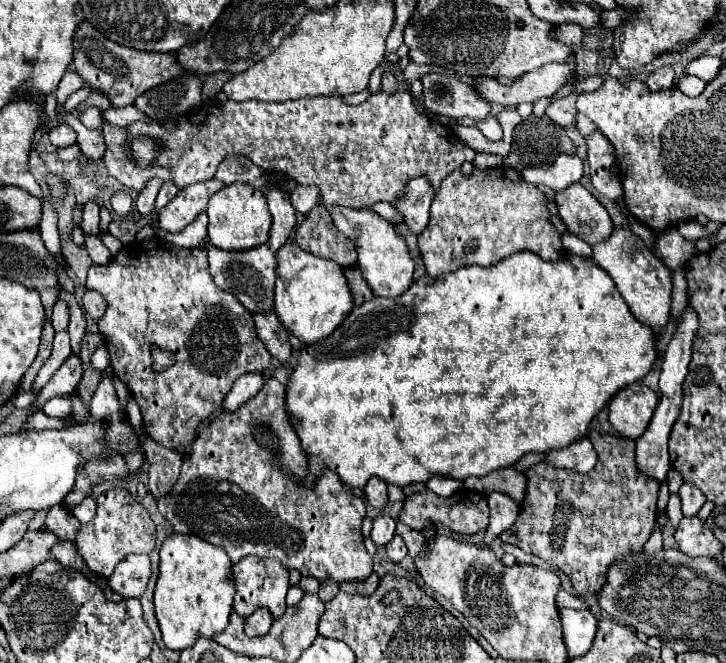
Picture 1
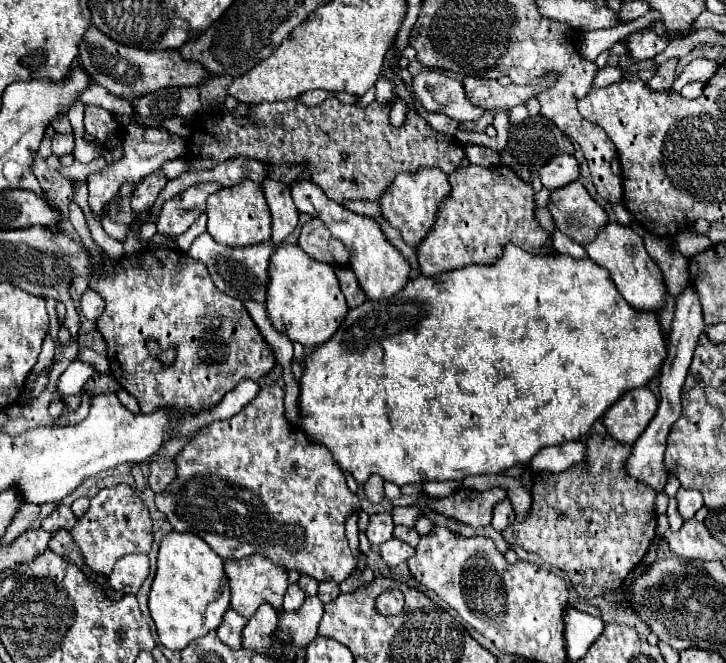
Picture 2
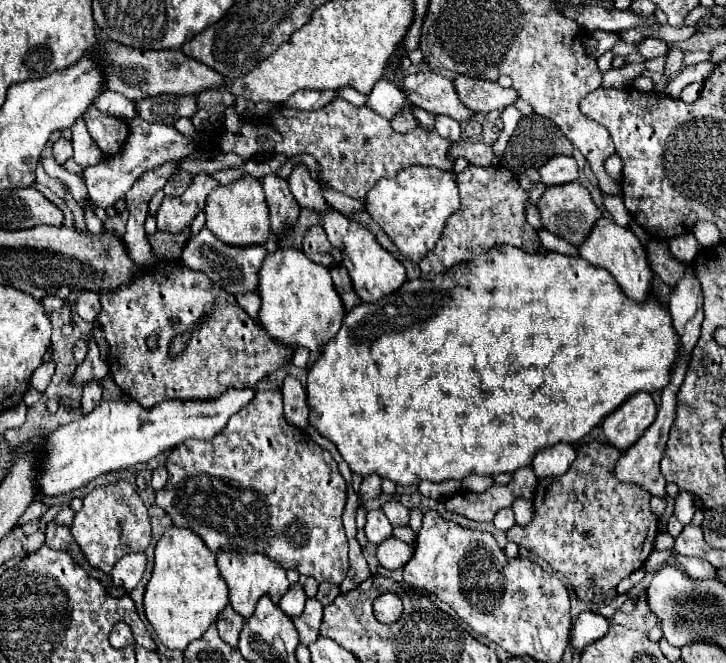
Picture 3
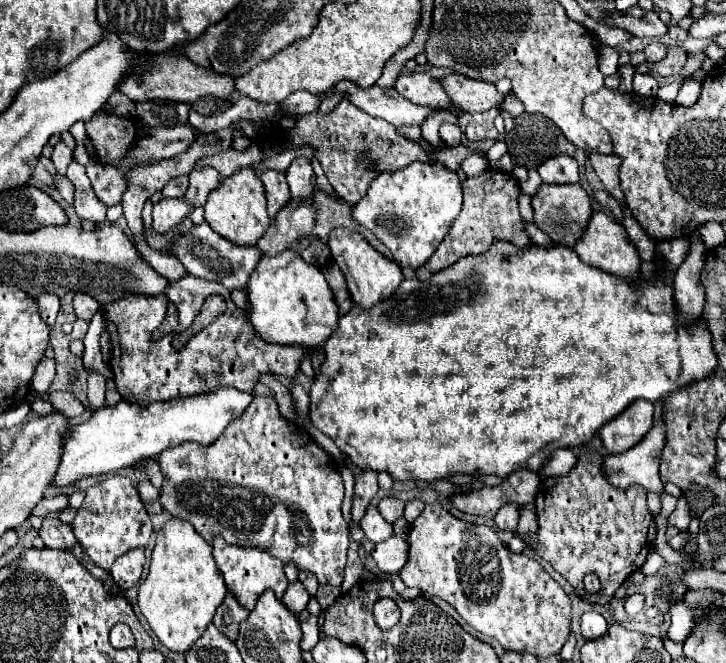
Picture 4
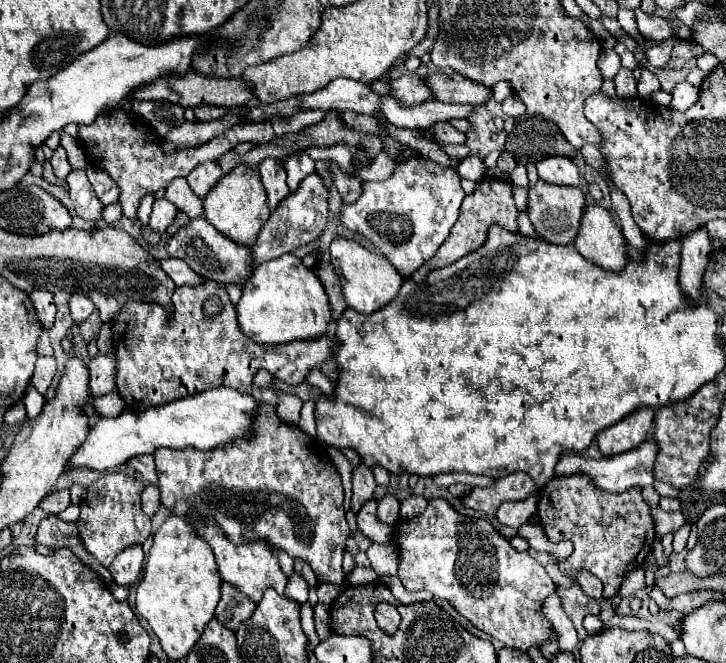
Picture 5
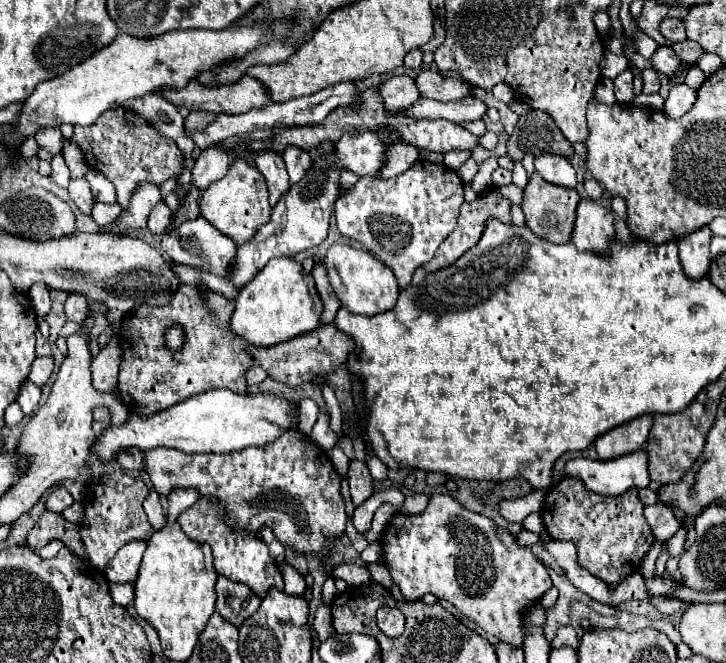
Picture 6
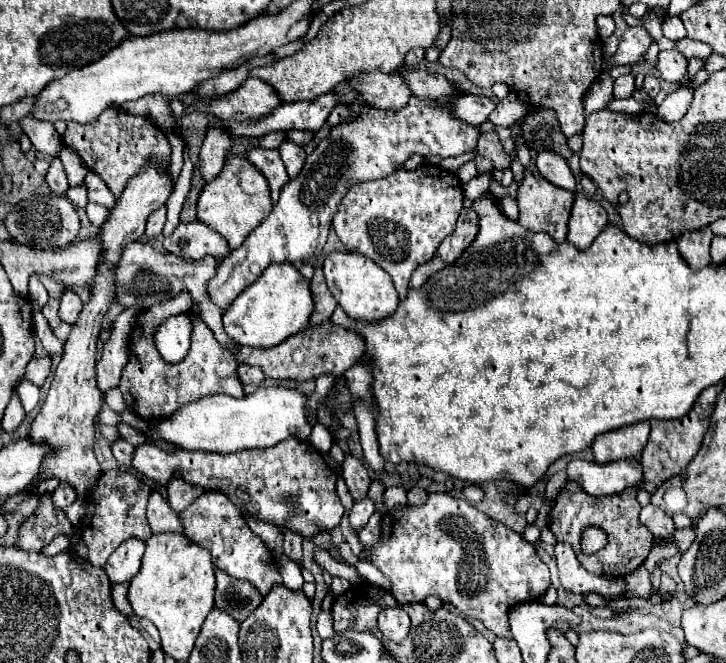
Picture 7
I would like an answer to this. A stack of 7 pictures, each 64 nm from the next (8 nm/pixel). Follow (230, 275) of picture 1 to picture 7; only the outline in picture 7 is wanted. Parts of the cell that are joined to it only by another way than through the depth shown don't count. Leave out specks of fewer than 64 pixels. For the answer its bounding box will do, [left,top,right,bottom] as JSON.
[164,220,230,260]

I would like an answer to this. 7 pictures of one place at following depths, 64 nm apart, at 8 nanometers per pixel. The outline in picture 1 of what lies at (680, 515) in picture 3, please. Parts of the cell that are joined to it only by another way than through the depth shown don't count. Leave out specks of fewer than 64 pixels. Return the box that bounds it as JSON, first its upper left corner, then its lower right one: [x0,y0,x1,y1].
[680,484,706,516]

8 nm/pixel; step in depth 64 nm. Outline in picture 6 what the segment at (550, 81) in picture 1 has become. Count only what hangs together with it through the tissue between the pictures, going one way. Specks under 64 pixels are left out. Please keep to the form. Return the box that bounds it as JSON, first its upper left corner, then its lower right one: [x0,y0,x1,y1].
[416,68,474,102]

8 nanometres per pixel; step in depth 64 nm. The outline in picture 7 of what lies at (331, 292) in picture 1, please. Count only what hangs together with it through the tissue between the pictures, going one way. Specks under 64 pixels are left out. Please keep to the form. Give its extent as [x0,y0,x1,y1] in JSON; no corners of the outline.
[224,264,314,348]

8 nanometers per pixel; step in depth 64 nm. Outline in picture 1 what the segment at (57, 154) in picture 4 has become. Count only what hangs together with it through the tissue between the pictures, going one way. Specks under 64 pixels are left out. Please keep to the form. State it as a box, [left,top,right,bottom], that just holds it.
[50,126,76,148]

